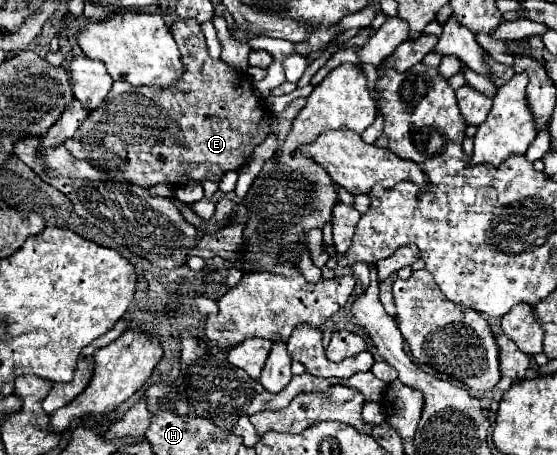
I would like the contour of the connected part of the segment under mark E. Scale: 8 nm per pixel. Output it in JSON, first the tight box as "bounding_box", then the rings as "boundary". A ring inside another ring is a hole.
{"bounding_box":[65,18,273,188],"boundary":[[[189,18],[189,20],[179,20],[179,22],[171,28],[171,34],[173,34],[173,38],[175,38],[175,42],[177,42],[177,46],[179,46],[179,52],[181,52],[181,58],[183,58],[183,64],[185,64],[185,74],[183,74],[183,78],[181,78],[177,84],[173,84],[173,86],[169,86],[169,88],[165,88],[165,90],[163,90],[163,88],[151,88],[151,86],[133,88],[133,86],[129,86],[127,82],[115,82],[113,88],[111,88],[111,92],[109,92],[109,96],[107,96],[107,100],[105,100],[95,112],[91,112],[91,114],[87,116],[87,120],[79,126],[79,130],[75,132],[75,136],[73,136],[71,140],[67,140],[65,148],[67,148],[67,152],[71,152],[73,158],[77,158],[77,160],[87,160],[93,168],[101,168],[103,172],[121,172],[123,178],[129,180],[133,186],[143,186],[143,188],[155,186],[155,184],[159,184],[159,182],[165,182],[165,184],[169,184],[169,186],[183,186],[183,184],[189,184],[189,182],[203,184],[205,180],[219,182],[221,176],[223,176],[227,170],[239,170],[239,168],[251,158],[255,146],[259,146],[259,144],[267,138],[267,134],[269,134],[269,130],[271,130],[271,118],[273,118],[273,116],[271,116],[271,112],[265,108],[265,104],[261,102],[261,98],[255,96],[251,78],[249,78],[247,74],[237,72],[235,68],[227,66],[223,60],[213,60],[213,58],[209,56],[207,46],[205,46],[205,36],[203,36],[203,32],[201,32],[201,28],[199,28],[199,24],[197,24],[195,20],[191,20],[191,18]]]}

